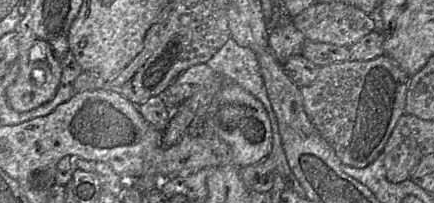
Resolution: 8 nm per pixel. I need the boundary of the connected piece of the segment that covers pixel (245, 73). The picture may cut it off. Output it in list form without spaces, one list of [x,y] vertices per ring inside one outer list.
[[[230,37],[206,64],[226,81],[240,85],[260,100],[273,127],[271,117],[274,117],[274,114],[271,102],[260,72],[259,62],[253,51],[238,45]]]

